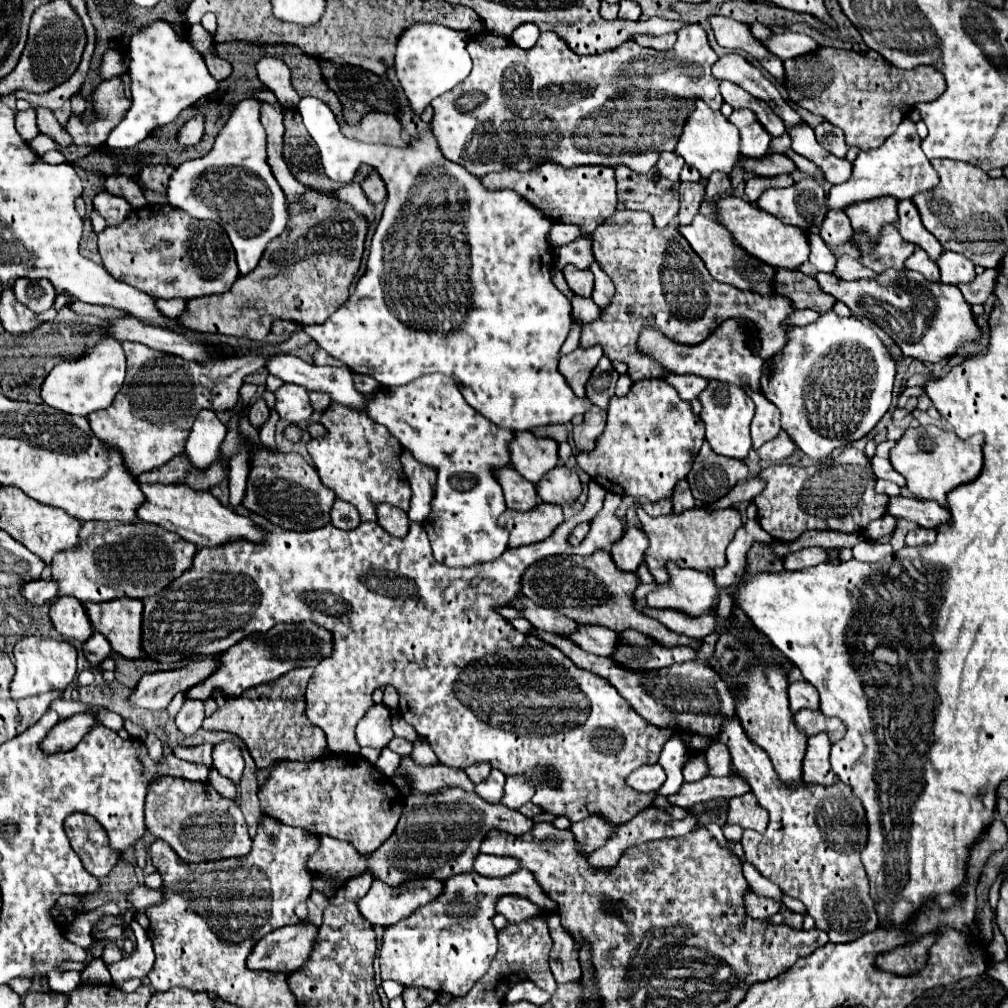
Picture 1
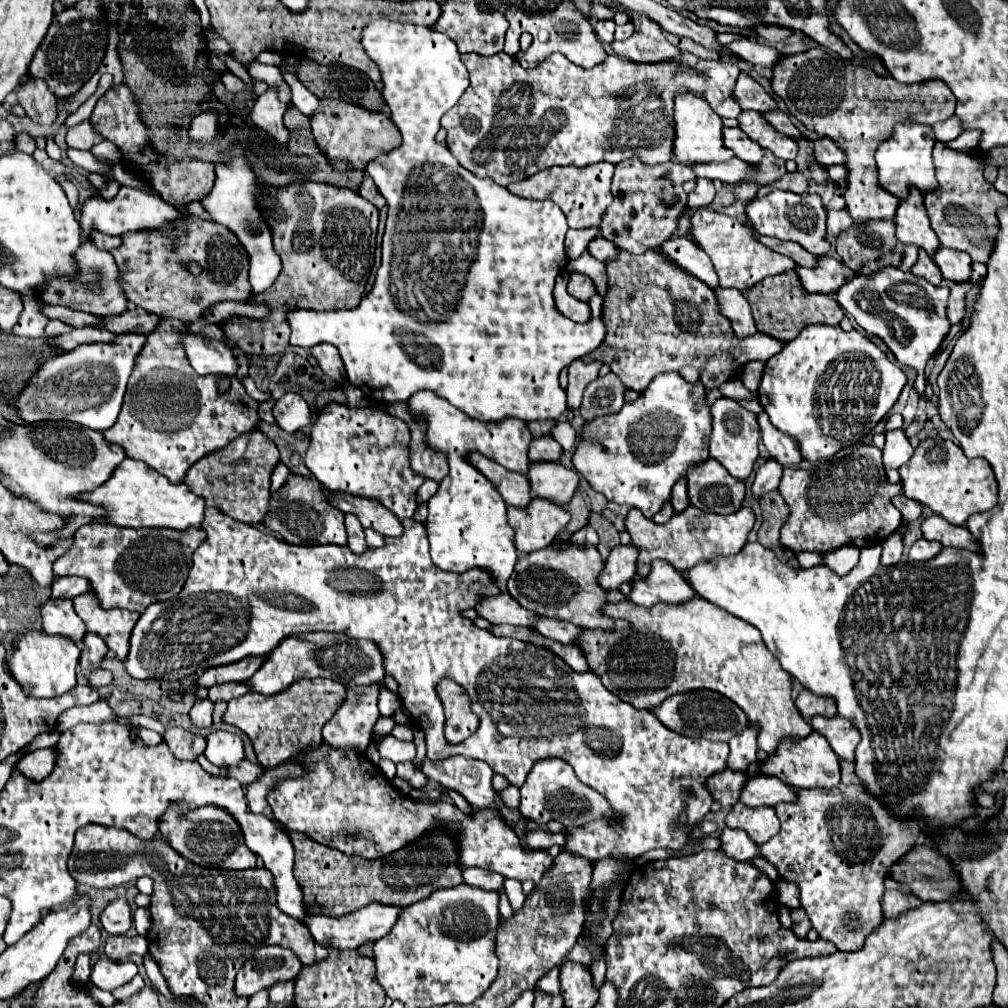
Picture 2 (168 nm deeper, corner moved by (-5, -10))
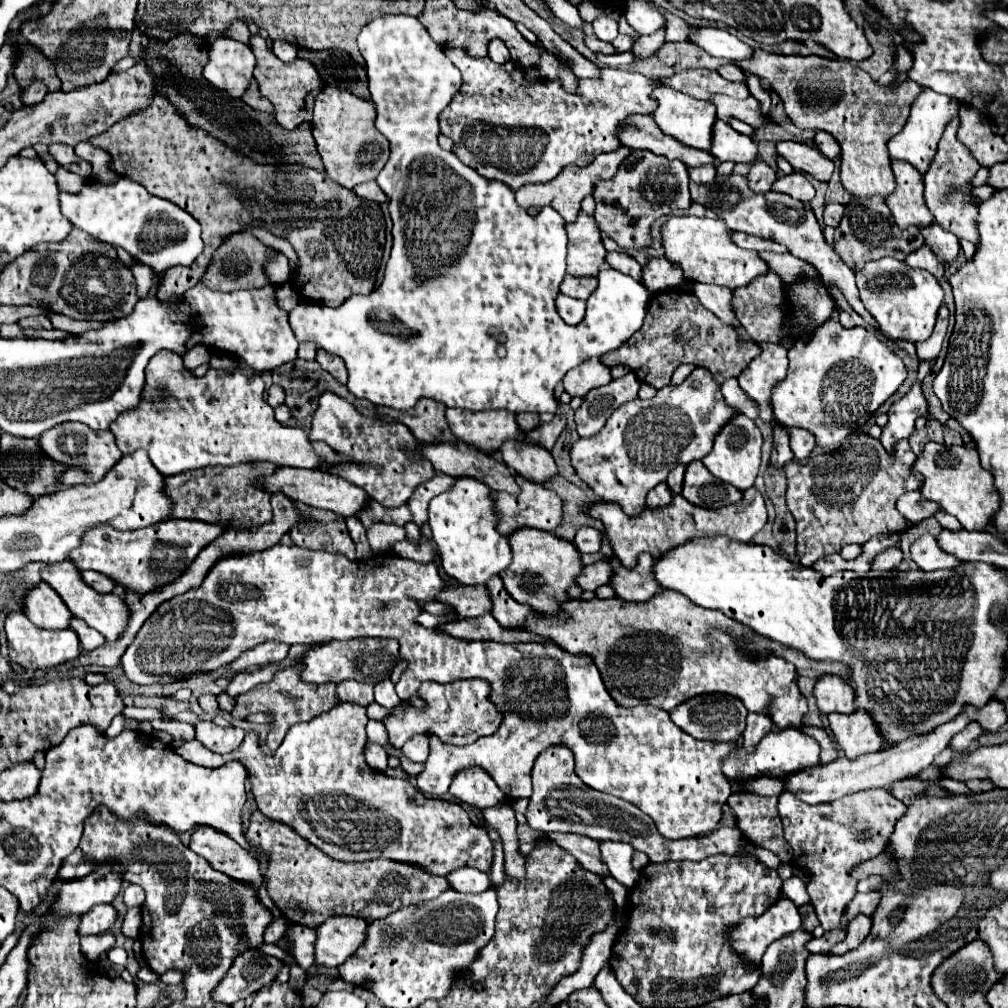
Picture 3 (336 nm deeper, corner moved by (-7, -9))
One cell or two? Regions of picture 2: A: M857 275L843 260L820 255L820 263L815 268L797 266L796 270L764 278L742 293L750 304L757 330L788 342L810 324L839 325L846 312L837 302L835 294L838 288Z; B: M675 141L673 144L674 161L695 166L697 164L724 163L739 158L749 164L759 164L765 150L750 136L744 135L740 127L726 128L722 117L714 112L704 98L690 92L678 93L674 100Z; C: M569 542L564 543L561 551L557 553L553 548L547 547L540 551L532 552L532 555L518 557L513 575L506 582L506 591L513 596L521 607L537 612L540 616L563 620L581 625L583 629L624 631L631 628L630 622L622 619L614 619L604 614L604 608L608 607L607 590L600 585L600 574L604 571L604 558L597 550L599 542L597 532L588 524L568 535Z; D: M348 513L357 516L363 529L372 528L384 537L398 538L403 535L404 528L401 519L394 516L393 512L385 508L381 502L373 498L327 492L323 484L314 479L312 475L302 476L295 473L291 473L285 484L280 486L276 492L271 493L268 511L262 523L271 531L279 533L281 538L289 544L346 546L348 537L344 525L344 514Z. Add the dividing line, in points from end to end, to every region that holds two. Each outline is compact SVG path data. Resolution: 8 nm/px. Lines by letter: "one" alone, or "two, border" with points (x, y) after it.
A: two, border (796, 270), (800, 283), (807, 291), (834, 294)
B: two, border (723, 126), (723, 142), (736, 156)
C: two, border (569, 542), (581, 547), (591, 545), (595, 547)
D: two, border (327, 492), (330, 501), (344, 513)

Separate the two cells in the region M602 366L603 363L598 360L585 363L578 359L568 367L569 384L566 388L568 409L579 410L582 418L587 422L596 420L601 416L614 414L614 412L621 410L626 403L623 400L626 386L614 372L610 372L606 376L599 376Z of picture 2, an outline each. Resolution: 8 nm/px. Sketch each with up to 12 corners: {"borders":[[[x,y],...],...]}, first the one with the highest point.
{"borders":[[[575,360],[568,367],[568,409],[578,410],[585,388],[603,363]],[[614,372],[586,386],[587,422],[621,410],[626,386]]]}

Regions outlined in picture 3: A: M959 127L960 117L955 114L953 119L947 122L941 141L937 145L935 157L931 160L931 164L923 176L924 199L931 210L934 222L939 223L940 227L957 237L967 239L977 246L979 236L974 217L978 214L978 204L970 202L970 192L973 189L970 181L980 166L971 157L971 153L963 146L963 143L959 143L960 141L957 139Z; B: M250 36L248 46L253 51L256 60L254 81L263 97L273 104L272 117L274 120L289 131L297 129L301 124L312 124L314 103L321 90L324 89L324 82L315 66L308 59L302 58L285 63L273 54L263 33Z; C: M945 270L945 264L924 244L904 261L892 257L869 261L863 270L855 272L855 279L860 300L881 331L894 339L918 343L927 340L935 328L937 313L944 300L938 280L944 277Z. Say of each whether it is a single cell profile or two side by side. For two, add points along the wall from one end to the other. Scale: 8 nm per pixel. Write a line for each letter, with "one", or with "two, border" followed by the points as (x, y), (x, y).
A: one
B: one
C: two, border (903, 261), (911, 267), (923, 268), (938, 279)

